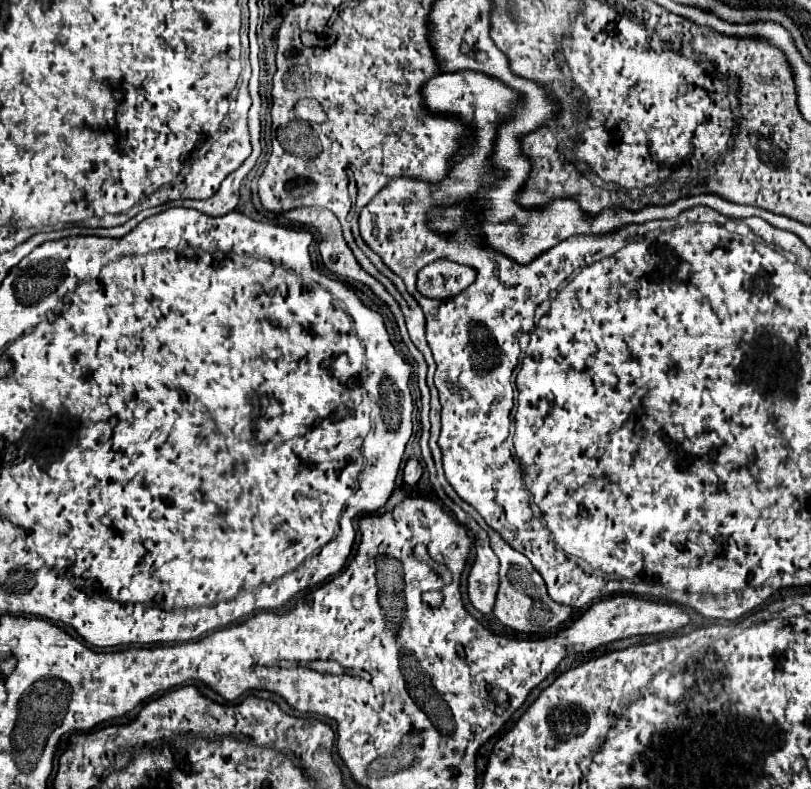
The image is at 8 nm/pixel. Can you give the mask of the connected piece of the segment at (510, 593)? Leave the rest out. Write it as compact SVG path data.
M458 503L466 513L470 513L486 531L490 537L490 547L496 553L496 557L500 559L500 585L498 585L498 593L496 593L496 603L494 603L494 615L510 629L514 631L524 631L524 633L548 633L550 629L558 627L560 623L564 623L572 609L566 605L558 605L550 599L550 595L546 593L546 585L544 579L540 577L540 573L534 569L534 565L528 561L526 555L522 555L520 551L512 549L506 541L502 541L502 537L490 529L484 519L476 513L468 503Z

